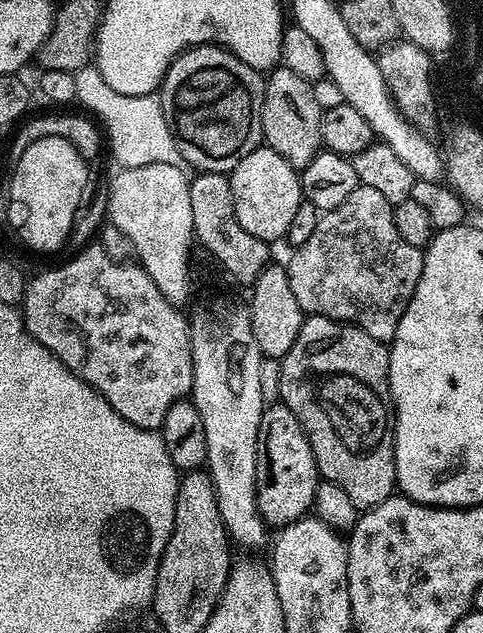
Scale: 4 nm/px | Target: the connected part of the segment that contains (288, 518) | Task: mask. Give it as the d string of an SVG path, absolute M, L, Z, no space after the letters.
M270 403L261 414L257 443L257 507L266 525L280 530L300 520L312 509L318 483L317 463L295 414L285 404Z

